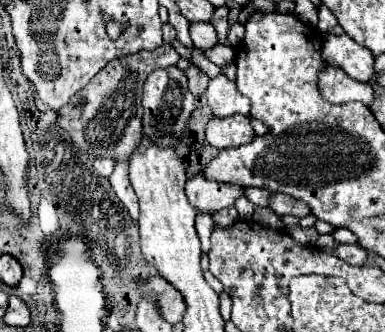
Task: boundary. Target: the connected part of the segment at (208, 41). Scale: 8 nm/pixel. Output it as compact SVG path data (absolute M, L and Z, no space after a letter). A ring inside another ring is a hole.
M190 23L190 37L200 49L212 49L212 45L218 45L216 29L212 23Z

